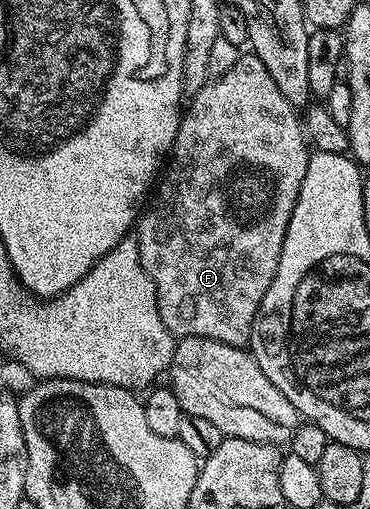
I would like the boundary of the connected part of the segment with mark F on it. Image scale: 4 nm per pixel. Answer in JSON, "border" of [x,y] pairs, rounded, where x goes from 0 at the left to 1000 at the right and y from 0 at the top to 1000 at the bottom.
{"border":[[[665,106],[646,112],[584,157],[586,151],[549,167],[508,198],[468,281],[468,295],[457,301],[451,320],[419,361],[419,377],[438,387],[416,383],[414,403],[408,393],[400,407],[378,418],[365,442],[365,470],[376,483],[376,507],[386,515],[386,530],[397,530],[414,560],[424,564],[430,625],[441,625],[441,640],[451,640],[451,648],[478,664],[495,660],[570,664],[581,672],[603,672],[646,684],[670,678],[673,650],[684,646],[684,627],[695,623],[695,611],[711,593],[711,578],[722,578],[722,562],[732,562],[743,546],[743,530],[754,523],[754,499],[765,491],[765,468],[786,436],[786,413],[797,413],[797,397],[808,389],[808,365],[819,365],[819,342],[830,342],[841,291],[824,273],[819,236],[805,214],[789,198],[765,193],[754,169],[743,169],[732,143],[722,139],[722,130],[711,130],[711,122],[700,122],[695,110]]]}

